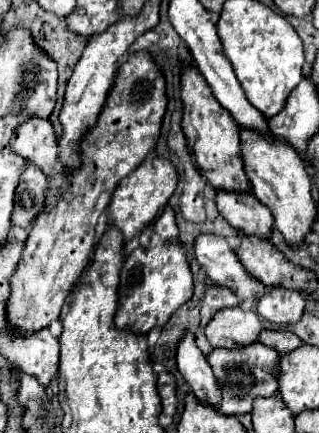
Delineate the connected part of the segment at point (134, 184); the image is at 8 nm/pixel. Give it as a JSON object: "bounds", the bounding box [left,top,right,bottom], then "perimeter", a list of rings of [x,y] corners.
{"bounds":[107,157,177,243],"perimeter":[[[157,157],[145,159],[113,191],[111,203],[107,207],[107,211],[109,211],[107,227],[119,229],[121,235],[123,235],[123,241],[129,243],[133,237],[137,237],[147,227],[147,223],[157,219],[157,215],[163,211],[165,203],[173,195],[175,185],[177,185],[177,171],[169,161],[163,161],[163,159],[157,159]]]}

